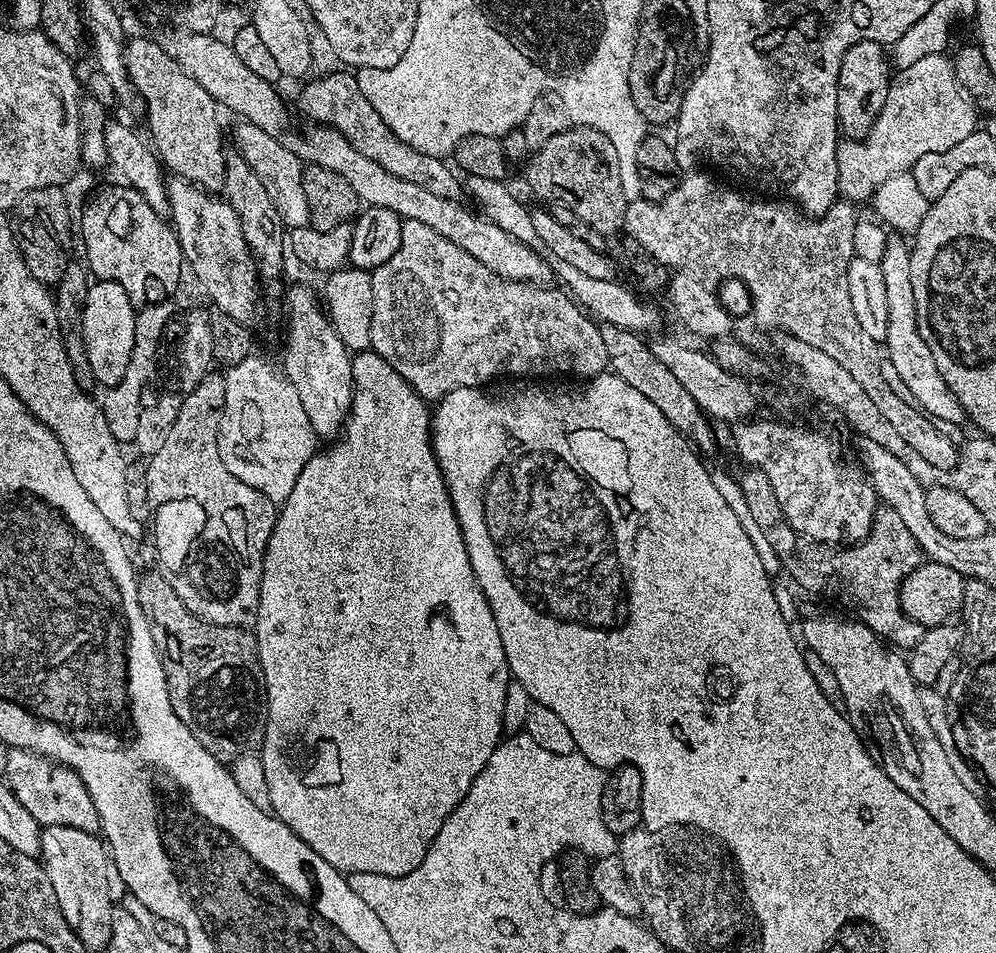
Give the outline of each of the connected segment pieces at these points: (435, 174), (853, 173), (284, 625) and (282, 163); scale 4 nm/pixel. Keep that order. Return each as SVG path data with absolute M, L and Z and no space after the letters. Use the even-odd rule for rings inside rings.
M340 70L344 72L332 72L329 76L324 76L321 80L309 79L304 89L300 92L300 108L304 112L312 115L313 121L319 122L327 127L338 130L349 142L354 146L354 150L358 150L358 154L366 154L366 158L370 158L374 162L378 162L378 166L382 166L382 170L390 170L390 174L394 174L394 178L406 178L406 182L414 182L417 186L423 186L425 190L430 190L430 194L438 194L438 198L450 198L451 200L460 200L460 188L462 192L462 180L460 180L455 171L447 168L445 161L438 156L430 154L422 154L418 150L414 150L414 146L406 146L406 142L402 142L390 130L390 126L386 126L386 122L382 122L382 118L378 114L378 110L374 110L374 106L370 106L366 94L362 94L361 88L358 86L355 75L348 70Z
M930 54L914 62L914 66L899 69L888 85L880 116L867 136L844 138L837 143L838 192L845 201L871 201L886 178L911 170L918 158L950 150L950 146L978 131L976 103L958 82L955 63L946 57Z
M371 350L367 352L357 352L352 356L352 408L348 411L348 419L344 421L342 435L333 439L328 449L317 451L315 456L306 462L302 474L298 474L298 482L294 482L294 490L290 490L290 498L276 513L276 524L272 527L272 533L268 539L268 545L264 551L264 569L262 570L262 586L260 587L260 605L258 606L258 618L254 625L255 644L258 646L258 654L262 662L262 674L266 682L266 694L268 695L268 721L266 722L266 734L264 735L264 744L259 750L259 758L262 767L266 772L267 789L270 790L270 806L272 812L277 816L286 827L310 850L314 850L330 866L334 866L342 873L351 874L361 872L362 874L382 874L383 876L405 876L414 870L418 870L420 863L426 858L428 848L434 842L438 830L442 830L442 822L466 798L474 778L490 762L490 754L500 744L504 728L504 707L508 704L508 684L510 685L510 673L508 663L506 662L506 650L502 650L502 634L498 634L498 622L494 622L494 614L490 610L490 602L486 602L486 594L478 586L474 578L474 566L470 566L470 554L466 554L466 542L462 538L460 523L456 517L456 511L452 505L452 499L448 493L448 487L444 481L442 470L436 461L436 455L432 449L432 412L423 396L419 396L376 352Z
M237 119L236 125L230 132L230 140L234 143L235 151L250 162L250 170L262 178L262 183L266 186L266 191L270 198L274 198L274 206L278 206L278 215L281 216L285 229L309 227L310 206L306 206L306 190L304 189L305 161L299 156L295 156L291 150L285 146L278 138L266 134L262 126L254 126L254 122Z

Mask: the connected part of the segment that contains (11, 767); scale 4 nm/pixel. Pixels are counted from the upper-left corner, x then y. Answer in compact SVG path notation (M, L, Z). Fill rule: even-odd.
M11 748L7 754L4 782L41 827L74 826L93 834L99 831L100 815L97 807L90 794L83 791L80 776L71 768L58 765L28 749Z

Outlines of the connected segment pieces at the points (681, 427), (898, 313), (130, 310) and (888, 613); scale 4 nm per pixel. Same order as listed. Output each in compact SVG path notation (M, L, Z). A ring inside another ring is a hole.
M601 323L600 333L602 342L606 345L608 368L612 375L622 378L622 382L630 382L630 386L634 386L634 390L639 390L645 398L650 398L650 402L654 402L654 406L658 406L658 410L662 410L662 414L666 414L668 421L679 432L683 432L697 449L703 450L703 448L710 447L712 444L710 425L712 424L709 417L699 408L698 403L694 402L689 391L654 356L649 343L641 335L610 324Z
M892 234L887 237L885 252L879 260L882 270L882 283L886 286L886 360L892 364L899 387L907 392L911 403L915 404L925 416L942 422L963 425L966 417L958 398L950 394L946 382L938 374L938 366L930 355L930 348L918 334L918 320L914 310L914 286L910 282L910 258L912 249L903 235Z
M96 280L89 283L85 310L82 314L82 334L85 336L86 355L94 378L105 389L116 387L130 366L130 354L134 351L134 322L137 309L132 300L118 286L118 282Z
M745 467L743 471L738 479L742 494L746 497L746 506L754 523L762 530L762 535L770 542L774 554L780 556L781 569L786 576L788 572L793 580L791 583L797 589L805 588L816 596L837 600L848 611L845 613L865 624L893 649L911 650L924 636L926 629L901 610L900 583L922 563L922 553L918 542L914 542L909 528L899 520L898 514L889 508L877 507L870 534L859 544L818 544L815 540L797 536L790 522L786 522L782 506L778 506L778 498L774 494L774 486L770 486L770 478L766 478L760 468Z

